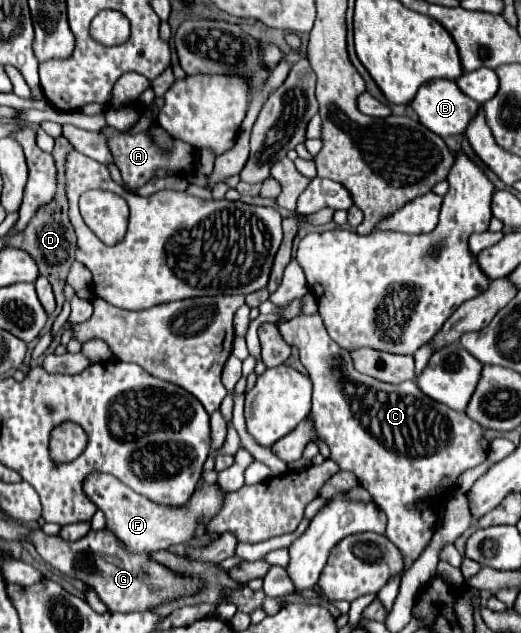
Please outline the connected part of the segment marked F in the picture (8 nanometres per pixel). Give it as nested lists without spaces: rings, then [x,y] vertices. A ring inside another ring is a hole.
[[[90,474],[84,482],[86,496],[106,514],[106,528],[112,530],[132,552],[148,552],[170,548],[176,544],[188,544],[196,538],[198,522],[202,518],[204,528],[208,526],[208,520],[220,512],[220,504],[224,504],[226,492],[220,488],[218,482],[208,484],[202,482],[200,488],[192,494],[192,500],[184,504],[184,508],[168,508],[166,504],[156,504],[146,496],[140,496],[132,492],[128,486],[124,486],[120,480],[116,480],[110,474]]]

